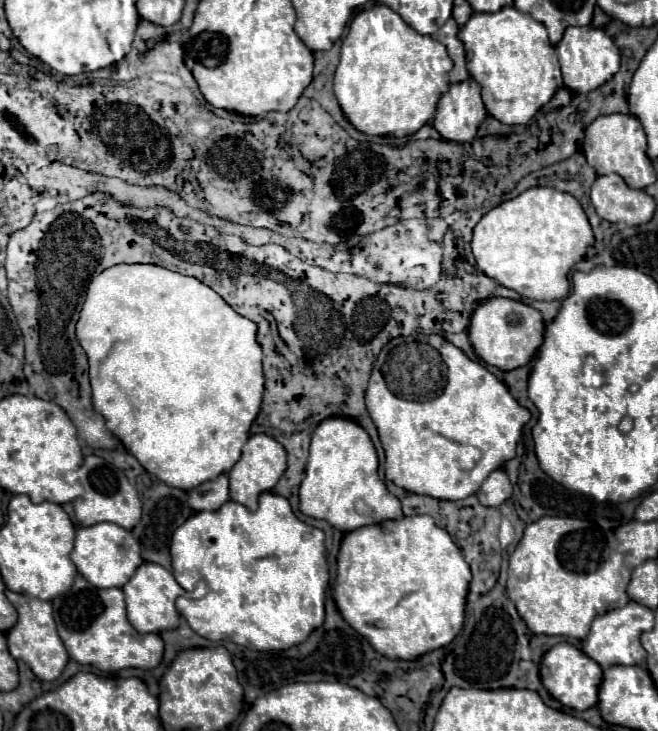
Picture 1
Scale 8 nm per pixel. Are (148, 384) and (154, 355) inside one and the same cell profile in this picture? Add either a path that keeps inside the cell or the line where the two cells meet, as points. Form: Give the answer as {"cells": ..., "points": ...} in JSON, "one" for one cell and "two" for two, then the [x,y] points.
{"cells":"one","points":[[155,372]]}

